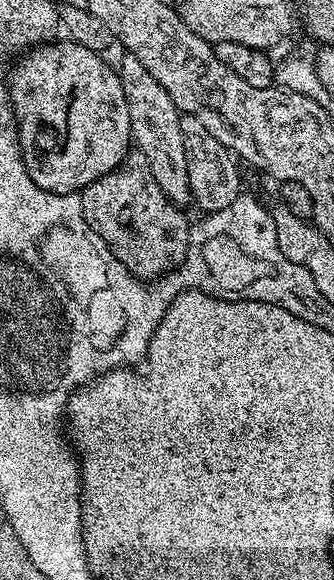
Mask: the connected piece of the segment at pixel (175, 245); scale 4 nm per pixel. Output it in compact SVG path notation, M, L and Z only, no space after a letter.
M137 151L128 152L127 158L109 175L103 175L93 183L89 183L81 191L83 214L105 239L109 251L122 265L140 279L158 279L165 273L177 269L185 259L191 225L180 206L173 204L157 187L157 179L153 179L153 171L149 171L149 163L145 155Z

